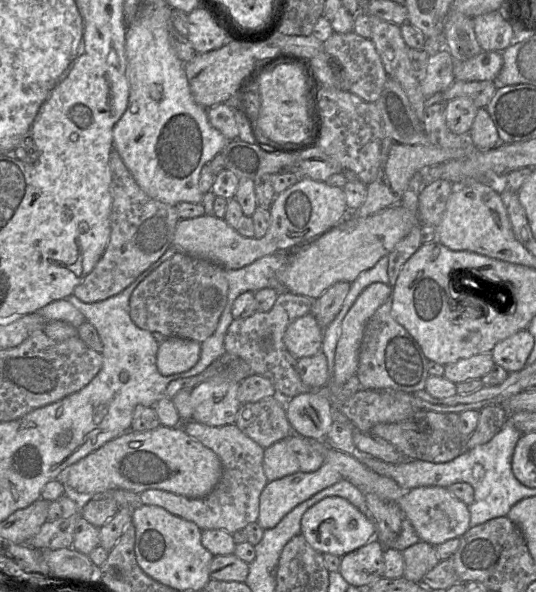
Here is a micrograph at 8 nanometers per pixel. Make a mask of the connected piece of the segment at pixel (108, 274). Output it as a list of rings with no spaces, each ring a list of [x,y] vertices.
[[[112,149],[110,153],[110,171],[112,179],[110,238],[101,258],[98,260],[92,271],[84,278],[82,283],[74,288],[73,291],[75,297],[86,303],[105,300],[117,295],[127,288],[172,245],[175,228],[179,221],[176,206],[152,199],[144,193],[115,149]]]

